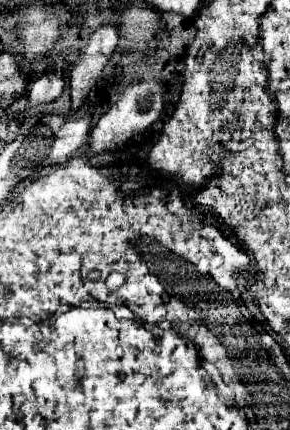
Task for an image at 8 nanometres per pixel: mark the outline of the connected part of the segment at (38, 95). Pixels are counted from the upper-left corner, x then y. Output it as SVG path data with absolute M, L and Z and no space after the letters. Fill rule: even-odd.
M59 73L55 75L41 75L37 81L31 81L29 83L29 105L31 107L39 107L43 103L51 103L55 101L61 93L63 93L63 79Z

